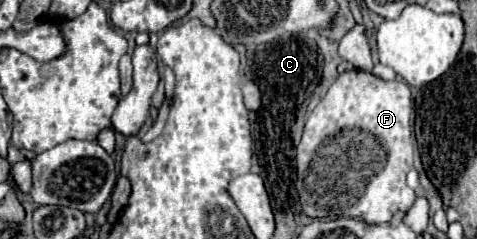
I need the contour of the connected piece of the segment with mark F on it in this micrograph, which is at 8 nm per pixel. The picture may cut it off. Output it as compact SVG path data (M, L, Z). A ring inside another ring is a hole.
M359 69L341 73L309 115L297 147L297 193L301 211L317 219L345 215L363 219L365 223L389 223L395 211L407 211L415 201L415 191L405 183L409 169L413 169L411 111L413 101L407 83L397 79L383 81Z

